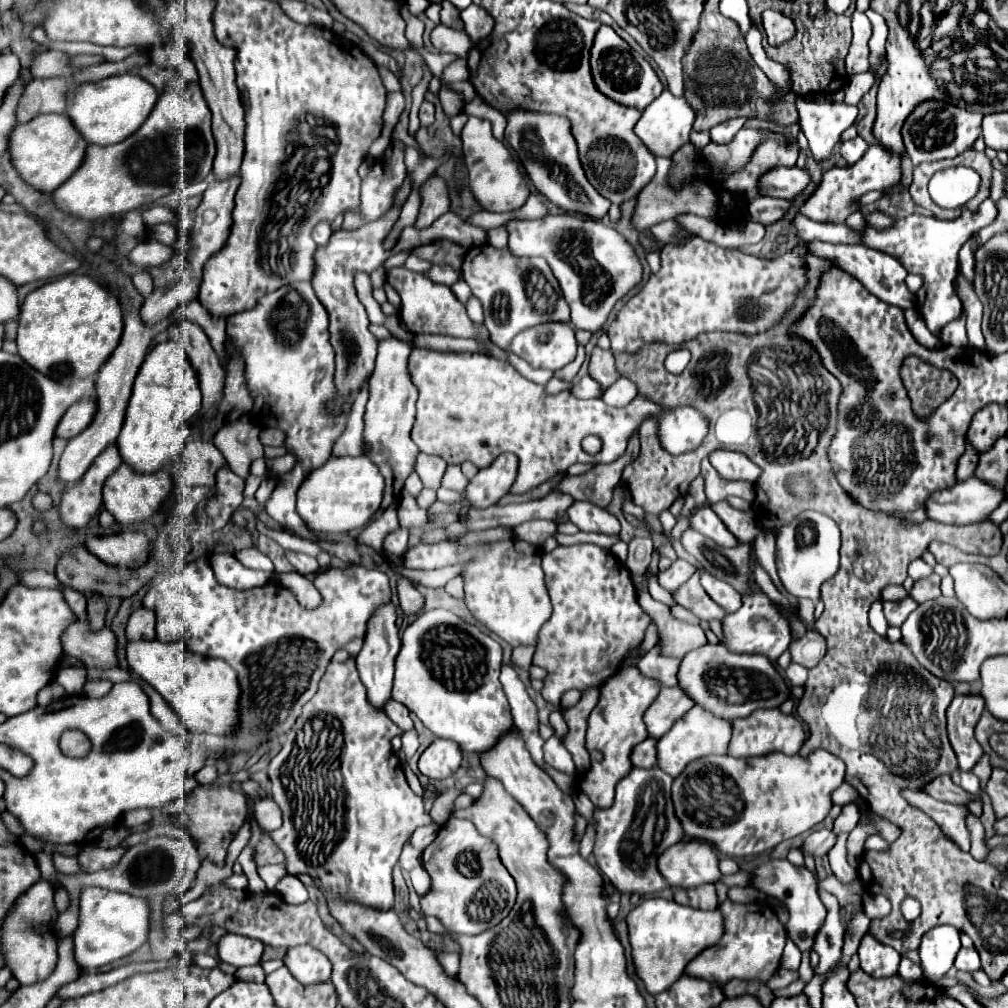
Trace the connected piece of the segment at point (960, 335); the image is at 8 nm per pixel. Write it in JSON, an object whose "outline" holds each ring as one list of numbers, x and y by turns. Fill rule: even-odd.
{"outline":[[963,310,961,316,950,322,941,331,941,343,943,345,967,345,967,335,965,335,966,313]]}

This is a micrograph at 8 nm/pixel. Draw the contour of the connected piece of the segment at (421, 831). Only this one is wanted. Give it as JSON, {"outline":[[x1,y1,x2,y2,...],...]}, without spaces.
{"outline":[[429,823,429,825,419,827,419,829,417,829,417,833,413,833,413,839,411,839,413,847,415,847,415,849,425,849,425,847,435,839,437,829,439,829,439,825,437,825,437,823]]}

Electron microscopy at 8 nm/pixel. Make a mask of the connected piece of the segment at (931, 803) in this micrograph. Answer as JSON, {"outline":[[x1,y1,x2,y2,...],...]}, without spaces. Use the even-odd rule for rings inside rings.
{"outline":[[903,789,901,795,907,799,909,805,927,813,941,827,943,835,953,843,957,843,961,851,969,851,969,831,965,825,967,809,963,805,949,805,929,797,923,791,911,791,911,789]]}

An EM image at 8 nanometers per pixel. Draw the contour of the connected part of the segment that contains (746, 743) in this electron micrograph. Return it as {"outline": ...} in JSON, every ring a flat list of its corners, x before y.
{"outline":[[761,709,745,719,733,721,733,739,729,743,729,755,759,757,773,751,781,751,785,755,797,755,803,743,805,743,805,731,803,731,803,723,797,717,785,715,779,709]]}

